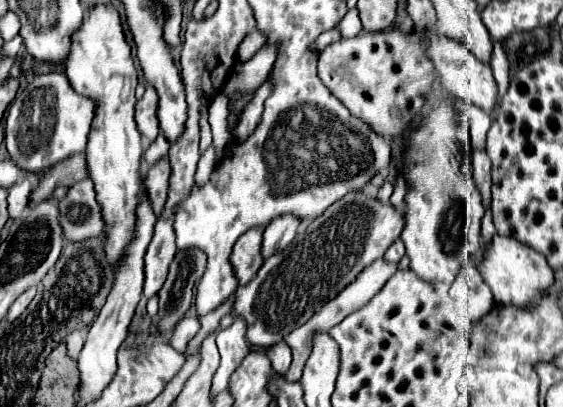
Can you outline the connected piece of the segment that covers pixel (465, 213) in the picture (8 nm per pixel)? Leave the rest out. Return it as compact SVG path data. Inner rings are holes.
M442 96L424 124L410 136L410 144L406 148L406 168L404 174L410 184L410 192L406 194L406 226L402 230L402 242L406 246L406 256L410 258L410 270L418 274L420 280L432 284L432 282L444 282L452 284L458 276L458 270L462 268L462 262L468 260L470 252L476 252L480 248L480 220L484 216L482 198L476 190L476 184L472 180L472 164L464 156L470 154L470 134L468 128L464 128L458 120L458 110L452 106L446 96Z

